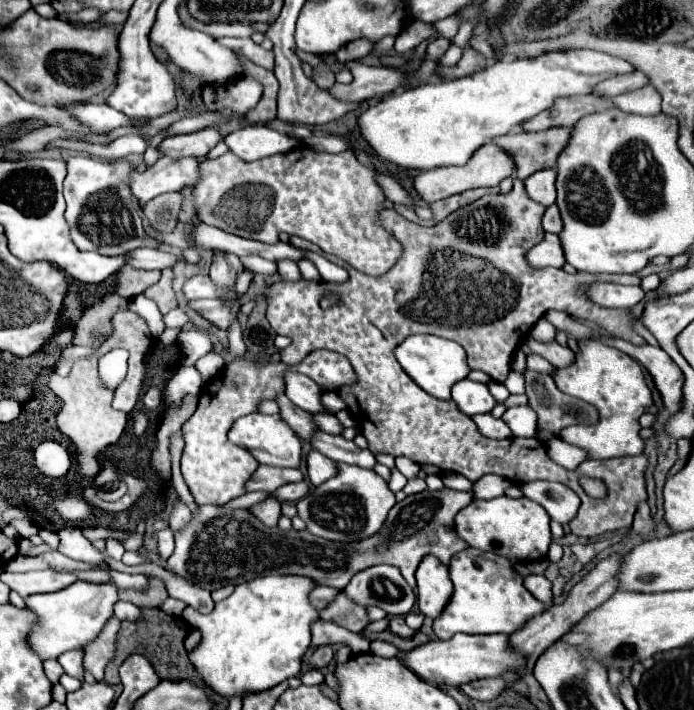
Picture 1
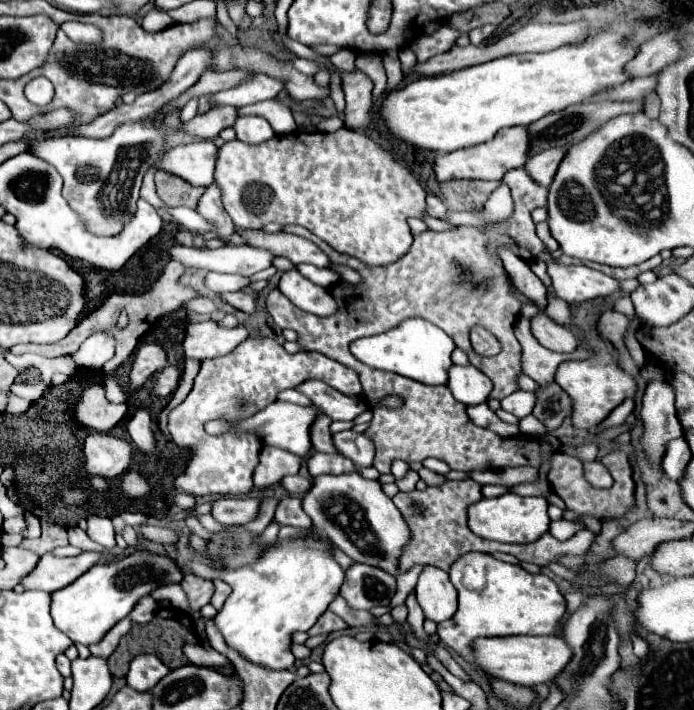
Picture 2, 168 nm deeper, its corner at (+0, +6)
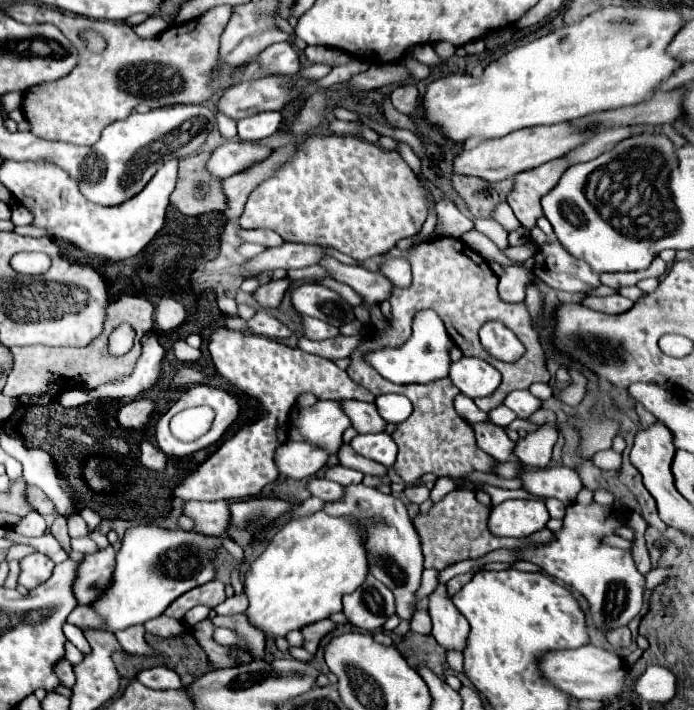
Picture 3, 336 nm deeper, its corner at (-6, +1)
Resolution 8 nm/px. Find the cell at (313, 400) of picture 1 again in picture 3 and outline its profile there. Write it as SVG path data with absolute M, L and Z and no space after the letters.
M343 400L343 410L353 422L353 428L359 434L369 434L369 432L383 432L385 430L385 420L379 416L377 406L369 402L355 402L355 400Z

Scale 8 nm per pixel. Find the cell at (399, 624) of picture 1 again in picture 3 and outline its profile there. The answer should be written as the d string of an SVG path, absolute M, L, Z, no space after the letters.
M353 484L345 488L345 496L339 502L329 502L323 508L331 516L355 516L355 518L371 518L381 516L385 520L385 526L375 526L369 530L367 536L367 552L369 552L369 566L371 574L385 582L385 586L395 594L397 600L397 616L403 620L411 620L417 598L415 592L421 586L421 572L423 572L423 554L421 554L421 540L417 530L413 528L413 522L407 514L405 504L395 498L393 494L381 494L377 488L367 488L363 484Z

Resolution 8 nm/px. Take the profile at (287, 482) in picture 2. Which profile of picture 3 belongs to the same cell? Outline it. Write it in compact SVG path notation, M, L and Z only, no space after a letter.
M311 478L309 484L307 484L309 492L325 502L337 502L343 498L343 486L337 484L337 482L331 482L327 478Z

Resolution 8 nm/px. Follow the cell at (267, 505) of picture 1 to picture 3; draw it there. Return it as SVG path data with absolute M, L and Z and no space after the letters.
M225 500L217 502L185 502L183 516L193 520L193 530L209 536L221 536L227 532L229 510Z

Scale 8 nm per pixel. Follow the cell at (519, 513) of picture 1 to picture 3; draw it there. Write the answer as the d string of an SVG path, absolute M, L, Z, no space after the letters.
M505 500L489 516L489 530L495 536L527 538L545 528L549 512L543 500Z

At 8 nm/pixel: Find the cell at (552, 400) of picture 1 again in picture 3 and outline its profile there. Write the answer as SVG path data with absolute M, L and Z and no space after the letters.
M537 410L537 412L533 412L529 418L527 418L529 422L533 422L533 424L537 424L537 426L541 426L541 424L545 424L545 422L555 422L555 414L551 412L551 410Z

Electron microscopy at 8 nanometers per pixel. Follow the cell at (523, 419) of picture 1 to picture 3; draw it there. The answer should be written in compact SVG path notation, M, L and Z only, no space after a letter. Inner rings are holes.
M515 390L515 392L509 392L507 398L503 400L503 404L507 408L511 408L519 418L527 418L531 416L535 410L541 408L541 400L535 398L529 390ZM517 404L517 408L515 408Z

